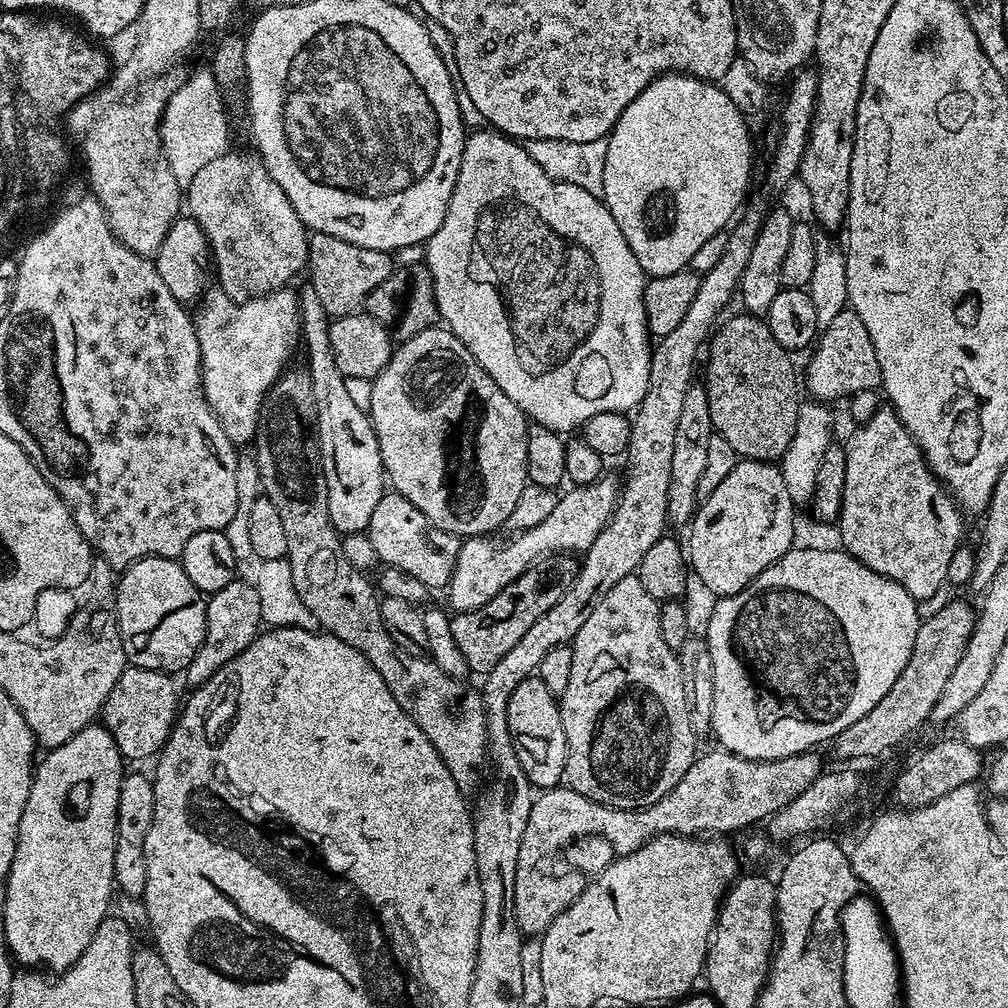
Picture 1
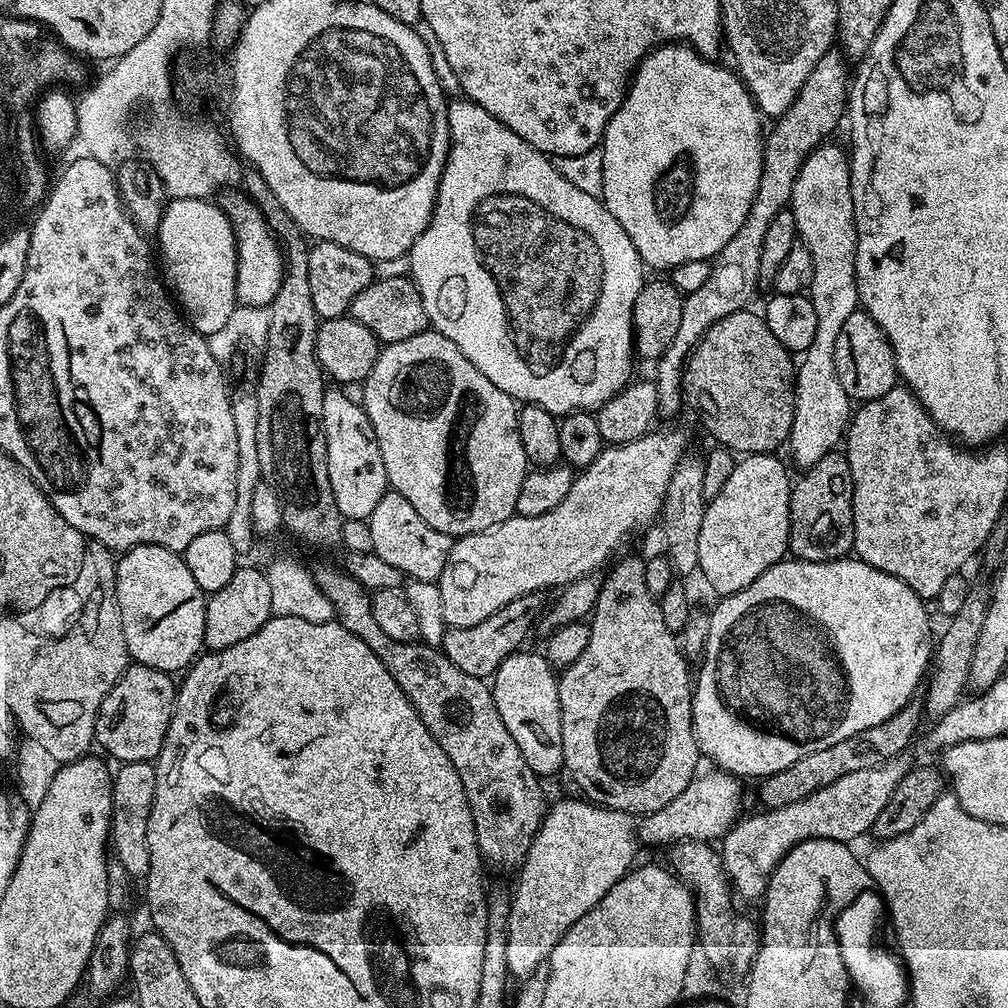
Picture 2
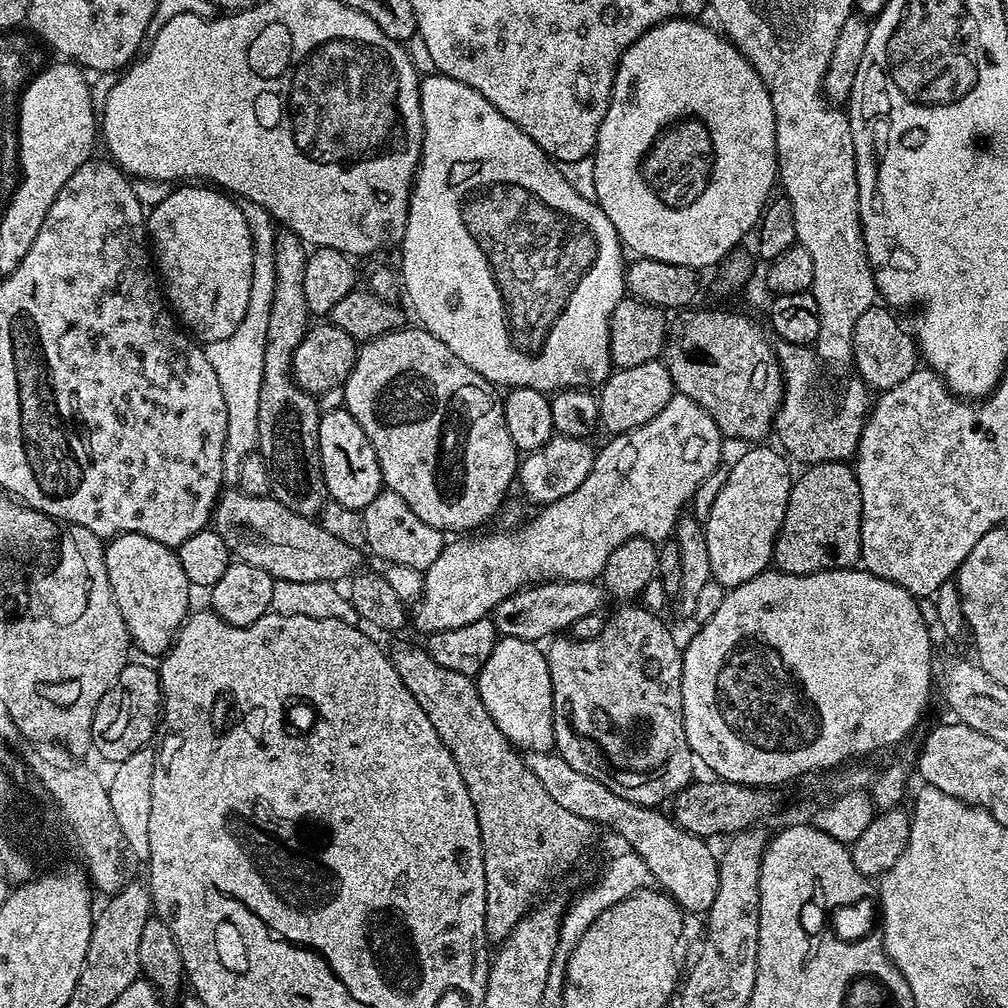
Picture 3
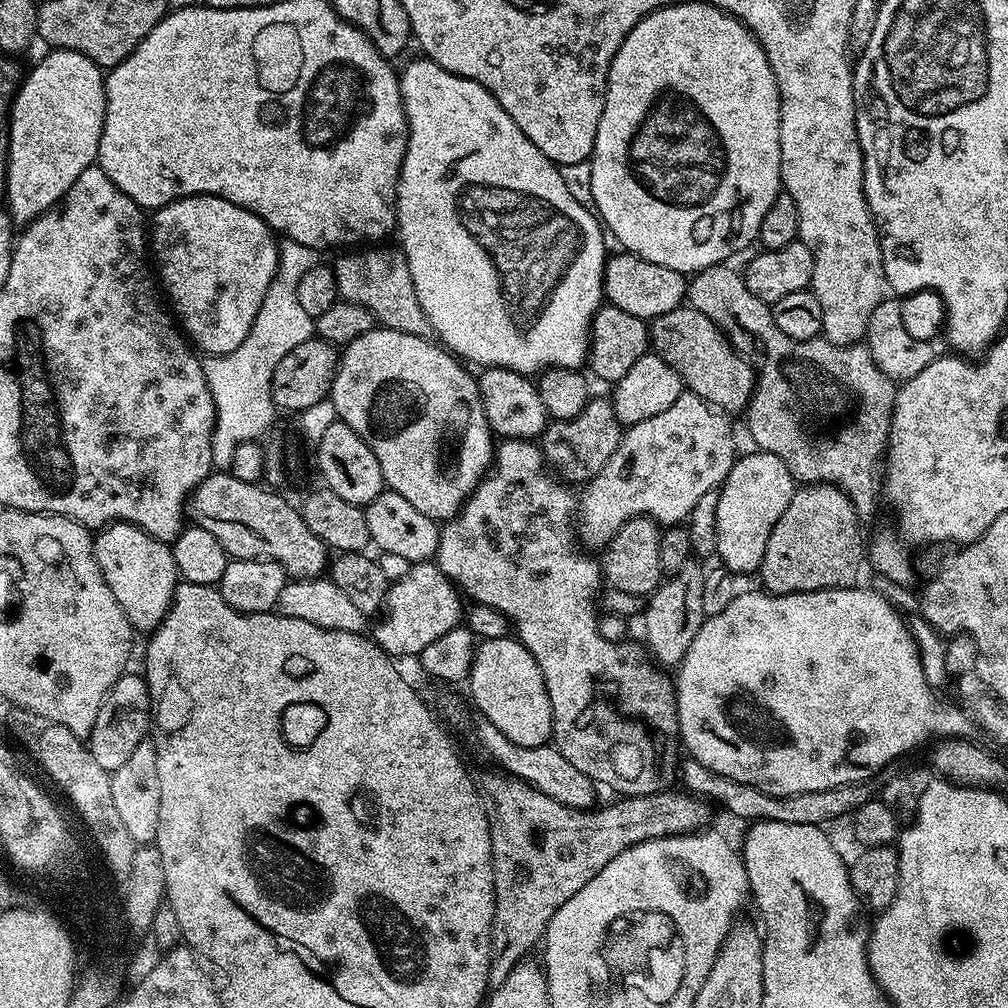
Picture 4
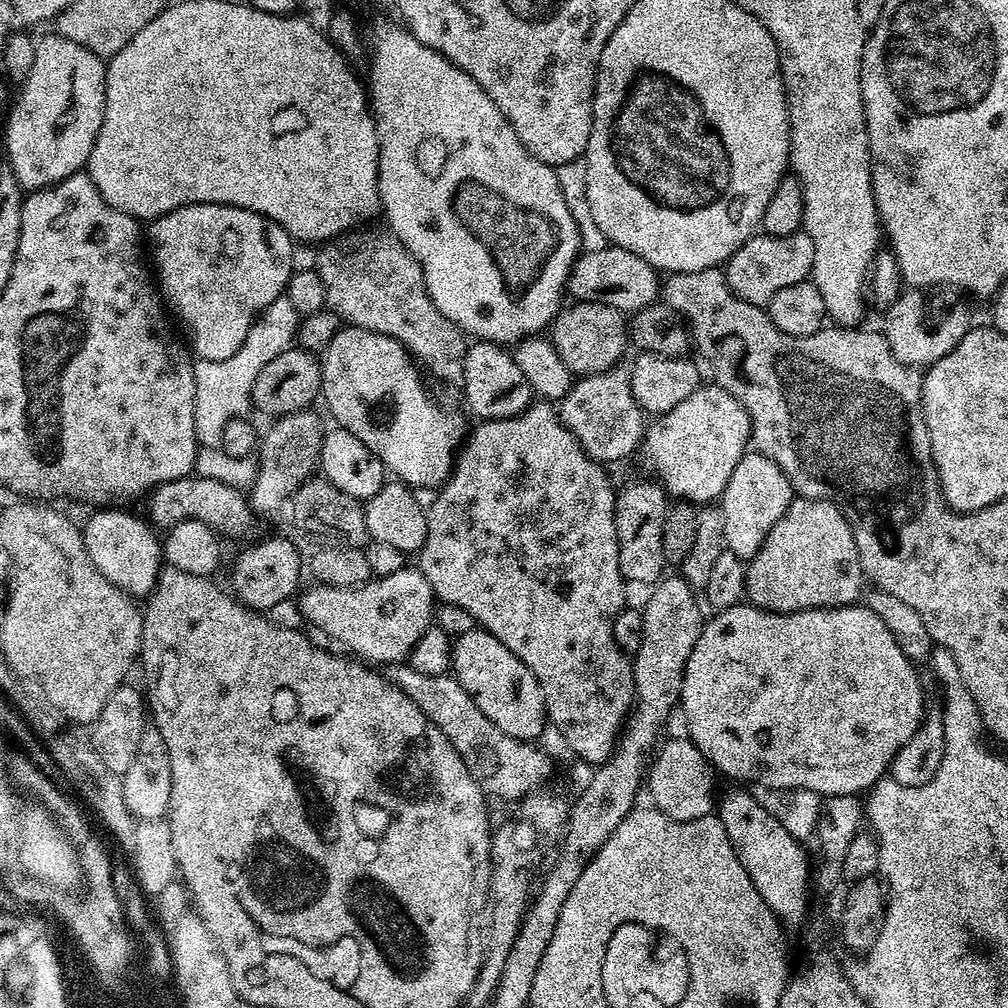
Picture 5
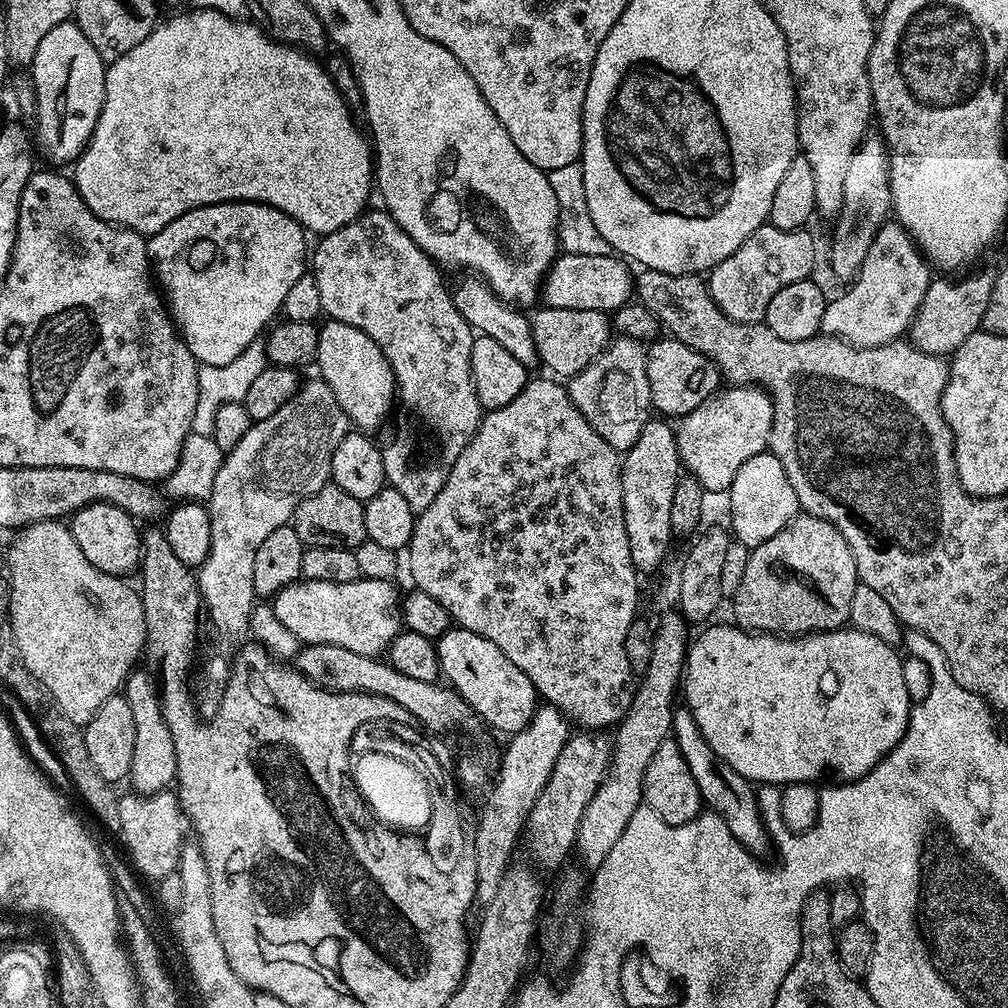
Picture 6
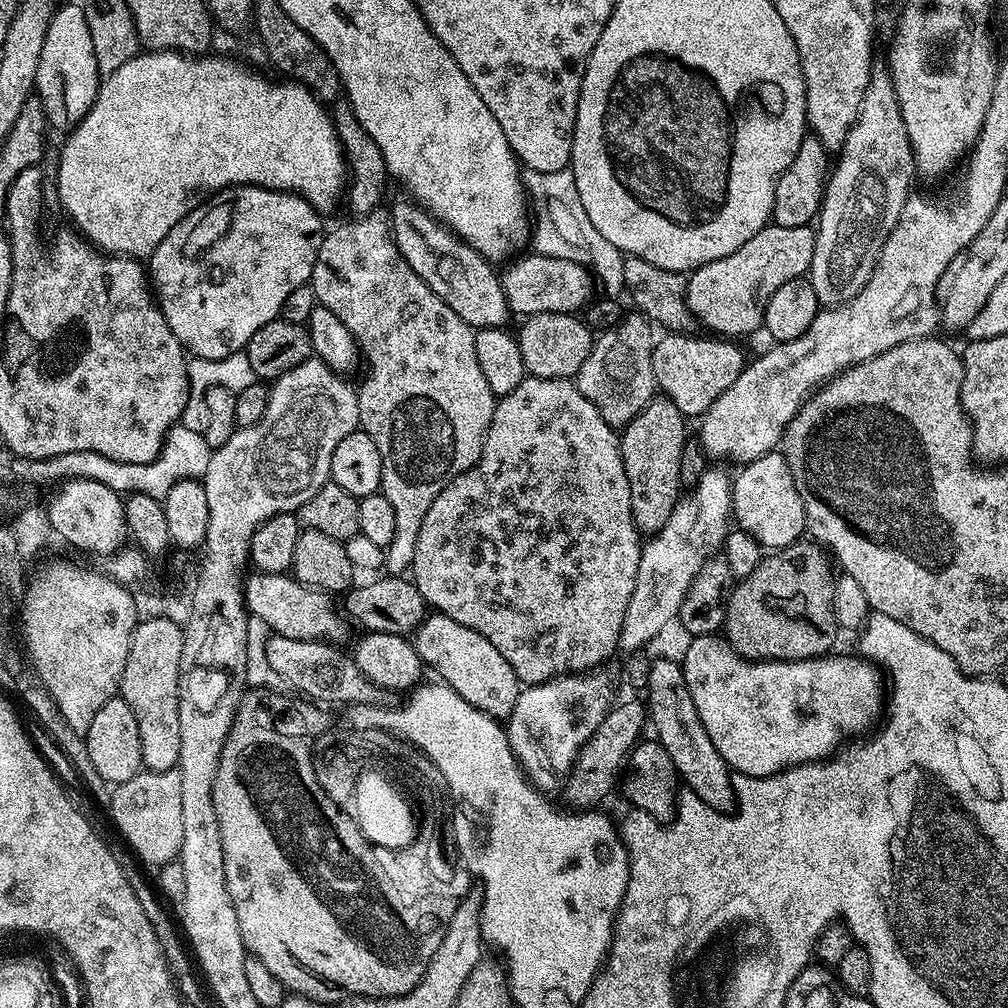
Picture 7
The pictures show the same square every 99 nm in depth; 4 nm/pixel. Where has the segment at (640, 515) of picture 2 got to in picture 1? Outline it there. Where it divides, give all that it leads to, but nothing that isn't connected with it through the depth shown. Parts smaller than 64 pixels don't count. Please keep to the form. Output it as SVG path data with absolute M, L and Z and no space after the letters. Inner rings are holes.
M605 474L593 484L587 484L581 488L569 487L565 496L557 499L554 511L543 522L538 522L525 532L515 533L505 544L499 544L487 535L473 536L465 539L460 546L458 562L454 566L454 574L449 582L446 595L453 604L456 612L469 612L478 610L498 594L514 578L518 578L537 560L545 559L553 554L583 554L588 547L598 538L608 524L612 512L616 508L618 495L617 481L612 481L611 475Z

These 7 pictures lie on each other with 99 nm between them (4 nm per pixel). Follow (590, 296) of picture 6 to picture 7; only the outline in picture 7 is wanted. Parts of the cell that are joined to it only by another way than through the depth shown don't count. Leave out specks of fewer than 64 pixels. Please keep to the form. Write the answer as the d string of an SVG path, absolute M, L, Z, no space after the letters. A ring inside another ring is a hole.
M521 255L513 259L505 267L509 268L499 273L500 285L506 294L509 313L516 315L517 312L520 318L527 318L534 314L558 314L559 312L576 314L593 299L594 277L578 262L570 262L553 256L529 255Z

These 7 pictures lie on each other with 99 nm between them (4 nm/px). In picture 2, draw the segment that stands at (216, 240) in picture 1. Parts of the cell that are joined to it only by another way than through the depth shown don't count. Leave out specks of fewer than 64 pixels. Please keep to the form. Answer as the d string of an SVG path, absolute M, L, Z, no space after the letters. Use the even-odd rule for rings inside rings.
M239 198L226 204L229 220L236 235L236 298L243 306L267 308L272 303L284 277L284 253L255 203Z

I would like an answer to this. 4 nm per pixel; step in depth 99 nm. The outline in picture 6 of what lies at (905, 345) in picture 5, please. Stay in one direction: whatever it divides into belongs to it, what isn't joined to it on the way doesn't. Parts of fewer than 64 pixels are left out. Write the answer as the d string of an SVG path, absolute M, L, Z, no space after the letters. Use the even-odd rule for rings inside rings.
M991 271L971 272L964 274L969 276L964 276L961 280L936 278L929 284L906 333L907 339L918 350L948 358L960 349L962 342L966 342L970 334L981 331L996 277Z

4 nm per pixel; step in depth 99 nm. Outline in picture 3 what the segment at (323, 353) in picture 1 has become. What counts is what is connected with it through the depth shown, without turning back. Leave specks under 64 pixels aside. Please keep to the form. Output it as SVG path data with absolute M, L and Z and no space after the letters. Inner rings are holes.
M343 406L332 408L329 412L327 409L320 417L318 446L320 447L322 474L328 487L329 497L342 507L353 510L363 510L370 502L374 502L374 498L382 491L378 458L374 454L374 446L370 446L370 438L366 438L366 430L362 430L362 426L358 426L354 414L350 414Z

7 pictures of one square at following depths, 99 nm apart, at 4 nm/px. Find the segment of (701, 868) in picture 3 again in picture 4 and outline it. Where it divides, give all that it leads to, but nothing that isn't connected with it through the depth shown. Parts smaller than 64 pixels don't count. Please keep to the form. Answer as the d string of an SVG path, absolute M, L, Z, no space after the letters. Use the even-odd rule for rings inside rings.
M480 722L476 728L476 740L492 755L492 760L497 769L503 770L509 776L515 776L518 780L524 780L530 786L534 786L538 790L542 790L542 794L546 794L550 798L554 798L554 802L562 802L562 806L570 806L571 808L582 808L585 810L591 809L597 803L596 791L597 785L590 777L587 771L582 767L579 768L574 761L571 760L571 755L565 754L561 749L555 746L543 744L542 746L518 746L514 742L510 742L510 738L506 738L498 731L493 724Z

